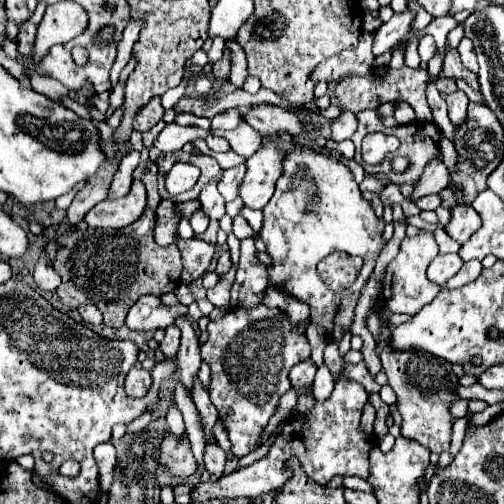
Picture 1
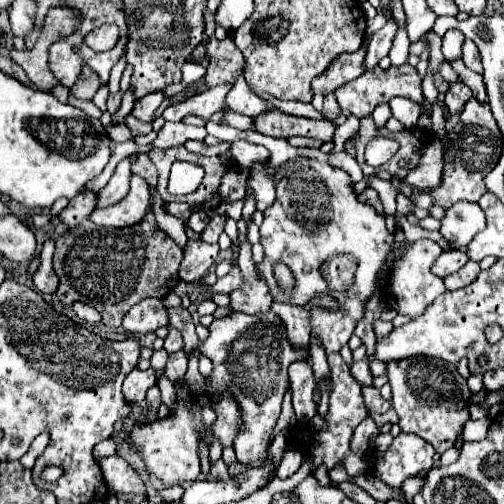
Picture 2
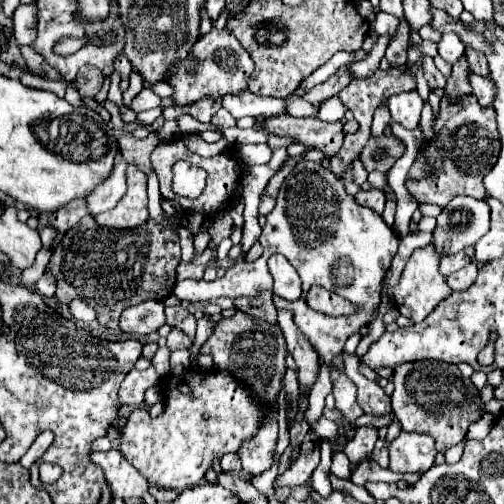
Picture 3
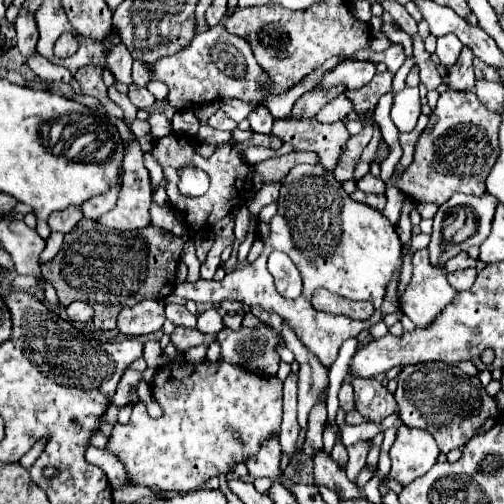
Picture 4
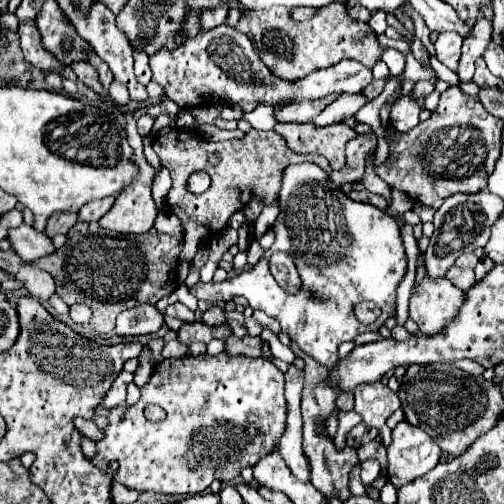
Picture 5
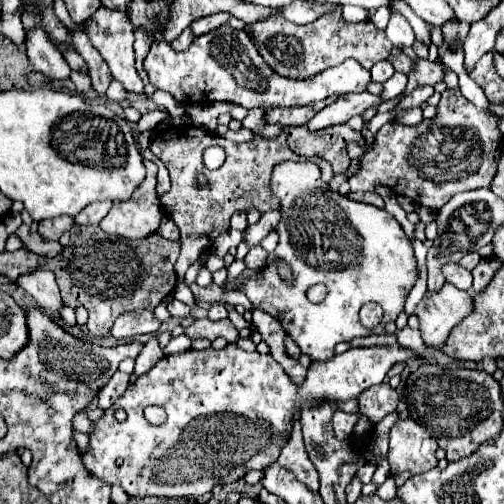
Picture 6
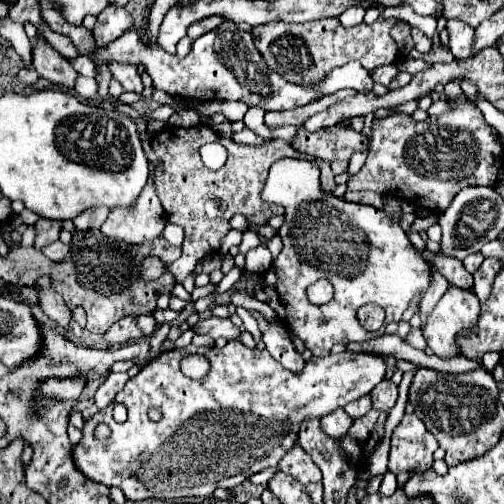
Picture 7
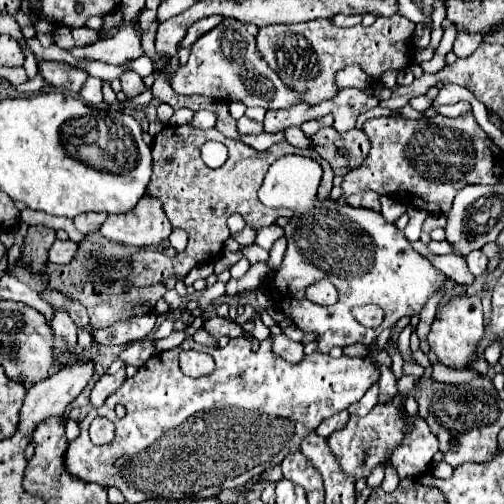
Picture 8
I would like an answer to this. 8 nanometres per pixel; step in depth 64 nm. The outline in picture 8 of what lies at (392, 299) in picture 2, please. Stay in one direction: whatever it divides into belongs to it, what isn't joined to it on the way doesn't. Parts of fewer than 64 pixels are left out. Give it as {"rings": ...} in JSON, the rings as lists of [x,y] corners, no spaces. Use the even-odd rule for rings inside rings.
{"rings":[[[454,296],[446,300],[434,316],[434,322],[428,332],[430,350],[438,356],[438,360],[450,368],[466,368],[476,360],[476,346],[484,334],[482,322],[482,304],[480,296]]]}

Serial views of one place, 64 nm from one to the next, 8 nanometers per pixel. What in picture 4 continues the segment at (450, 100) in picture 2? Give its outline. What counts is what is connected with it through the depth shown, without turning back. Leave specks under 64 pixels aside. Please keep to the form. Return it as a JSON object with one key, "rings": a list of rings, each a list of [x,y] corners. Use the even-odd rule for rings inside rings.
{"rings":[[[462,48],[462,54],[458,58],[458,62],[448,70],[448,78],[446,78],[446,86],[448,90],[474,90],[474,68],[472,68],[472,50],[470,48]]]}

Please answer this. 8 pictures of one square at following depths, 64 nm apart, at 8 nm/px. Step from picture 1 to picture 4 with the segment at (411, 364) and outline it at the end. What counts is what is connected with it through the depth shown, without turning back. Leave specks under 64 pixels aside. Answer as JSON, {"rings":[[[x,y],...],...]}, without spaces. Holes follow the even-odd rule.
{"rings":[[[428,362],[416,366],[404,366],[396,378],[398,388],[394,400],[398,404],[400,420],[410,428],[426,430],[438,442],[440,452],[448,454],[454,448],[462,448],[484,424],[486,418],[498,414],[496,400],[486,394],[486,388],[476,376],[466,376],[458,366],[444,362]]]}

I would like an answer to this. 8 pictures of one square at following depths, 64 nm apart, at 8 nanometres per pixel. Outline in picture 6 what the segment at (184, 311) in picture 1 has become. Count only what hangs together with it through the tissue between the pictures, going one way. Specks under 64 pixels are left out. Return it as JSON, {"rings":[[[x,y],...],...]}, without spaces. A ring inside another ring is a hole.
{"rings":[[[152,310],[124,312],[124,316],[116,318],[110,332],[116,338],[128,338],[128,336],[140,336],[140,334],[156,334],[160,330],[160,324],[162,322],[154,316]]]}

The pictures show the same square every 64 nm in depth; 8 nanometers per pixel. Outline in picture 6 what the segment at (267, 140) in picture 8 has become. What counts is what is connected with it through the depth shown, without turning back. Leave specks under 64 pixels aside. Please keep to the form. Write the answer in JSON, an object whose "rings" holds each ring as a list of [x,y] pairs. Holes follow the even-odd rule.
{"rings":[[[240,128],[238,131],[226,130],[224,134],[218,134],[218,136],[234,140],[234,142],[248,142],[248,140],[252,140],[252,132],[246,130],[246,128]]]}

